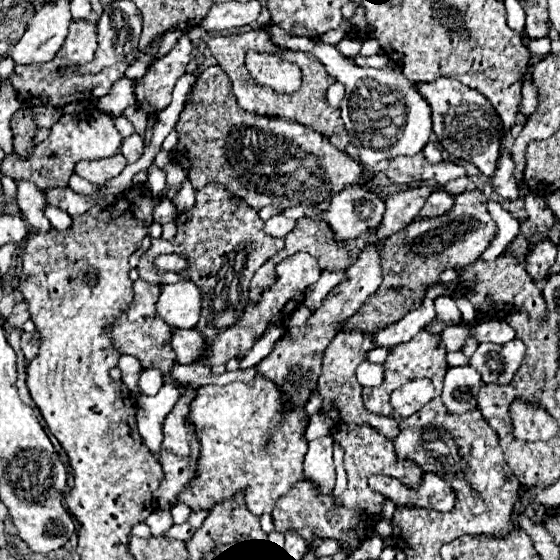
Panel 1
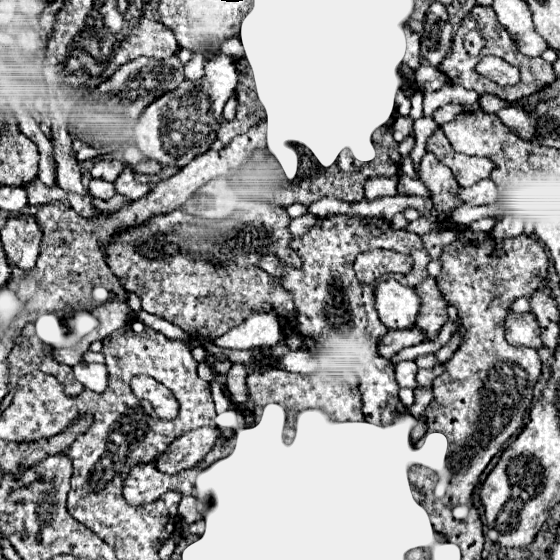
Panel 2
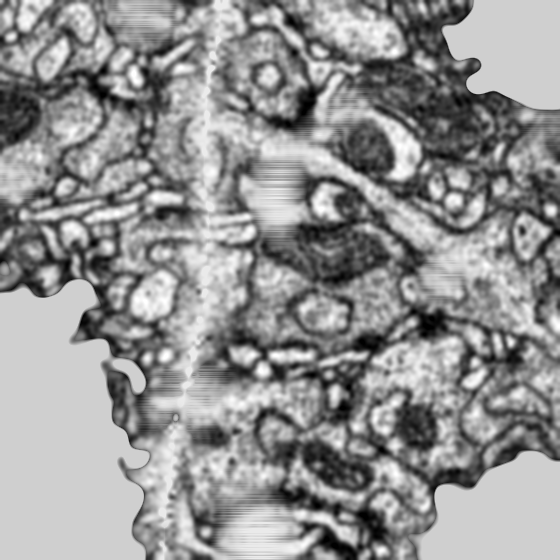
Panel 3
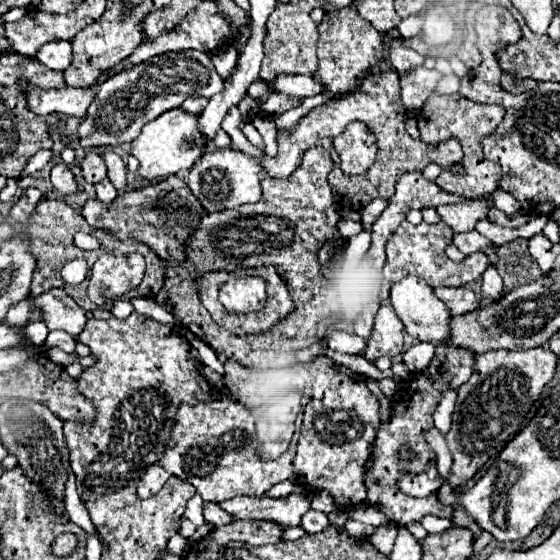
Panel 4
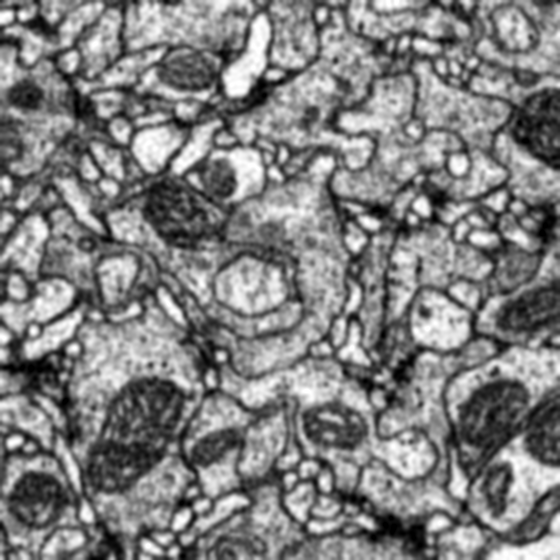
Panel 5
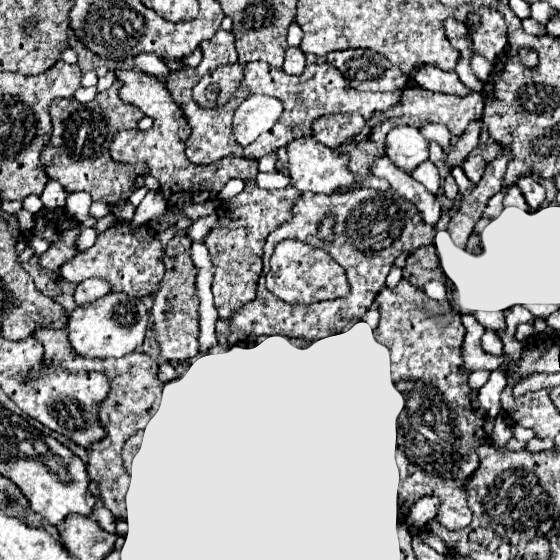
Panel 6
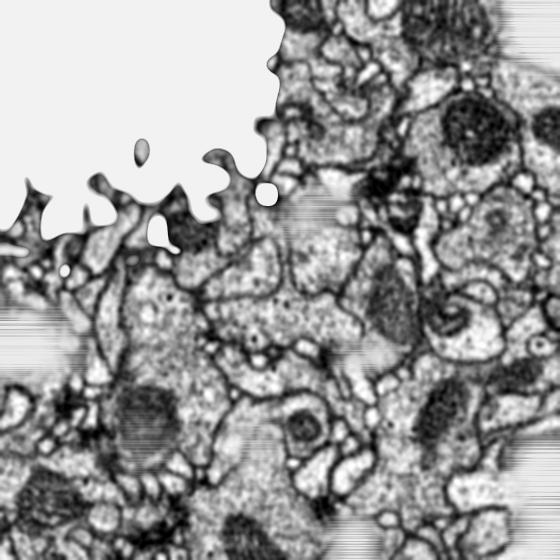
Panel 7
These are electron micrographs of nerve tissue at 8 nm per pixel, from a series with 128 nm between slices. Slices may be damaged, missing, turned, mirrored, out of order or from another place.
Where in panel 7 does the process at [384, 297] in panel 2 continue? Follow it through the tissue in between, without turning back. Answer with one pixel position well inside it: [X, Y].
[473, 333]

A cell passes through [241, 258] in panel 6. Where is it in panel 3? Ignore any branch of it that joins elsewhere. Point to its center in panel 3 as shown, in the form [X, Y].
[296, 254]

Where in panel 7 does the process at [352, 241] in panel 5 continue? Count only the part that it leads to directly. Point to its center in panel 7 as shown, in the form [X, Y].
[349, 215]

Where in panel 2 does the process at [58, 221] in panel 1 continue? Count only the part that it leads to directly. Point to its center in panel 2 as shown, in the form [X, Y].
[486, 224]

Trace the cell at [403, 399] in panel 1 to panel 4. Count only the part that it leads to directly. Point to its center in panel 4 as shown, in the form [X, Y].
[214, 445]

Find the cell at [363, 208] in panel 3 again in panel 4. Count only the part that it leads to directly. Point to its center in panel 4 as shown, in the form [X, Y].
[225, 180]

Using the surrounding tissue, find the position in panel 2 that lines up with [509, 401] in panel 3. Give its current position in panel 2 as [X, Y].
[49, 391]

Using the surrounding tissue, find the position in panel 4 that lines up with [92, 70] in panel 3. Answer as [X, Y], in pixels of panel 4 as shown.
[468, 80]

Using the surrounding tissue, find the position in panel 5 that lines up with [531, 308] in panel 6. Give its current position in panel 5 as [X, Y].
[28, 308]

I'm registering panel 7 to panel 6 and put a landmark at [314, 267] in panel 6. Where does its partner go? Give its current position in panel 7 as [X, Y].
[245, 267]

